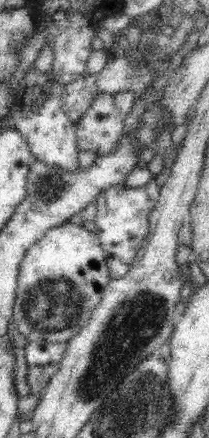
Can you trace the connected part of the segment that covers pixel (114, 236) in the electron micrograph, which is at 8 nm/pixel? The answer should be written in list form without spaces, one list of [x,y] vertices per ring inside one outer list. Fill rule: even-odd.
[[[150,175],[144,186],[132,187],[126,183],[117,184],[108,188],[102,187],[97,194],[97,216],[92,223],[84,222],[84,227],[94,233],[104,254],[112,279],[118,278],[127,272],[134,260],[137,250],[142,246],[146,233],[146,221],[153,204],[157,203],[161,186],[156,181],[157,175]]]

